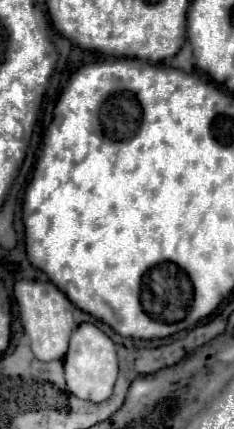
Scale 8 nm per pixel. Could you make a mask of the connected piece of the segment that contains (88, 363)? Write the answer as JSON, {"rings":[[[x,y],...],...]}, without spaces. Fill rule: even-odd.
{"rings":[[[82,323],[70,339],[70,349],[64,357],[64,369],[66,369],[66,391],[86,399],[86,401],[106,401],[112,395],[112,387],[116,383],[118,375],[118,361],[116,361],[116,347],[114,341],[100,331],[92,323]]]}

